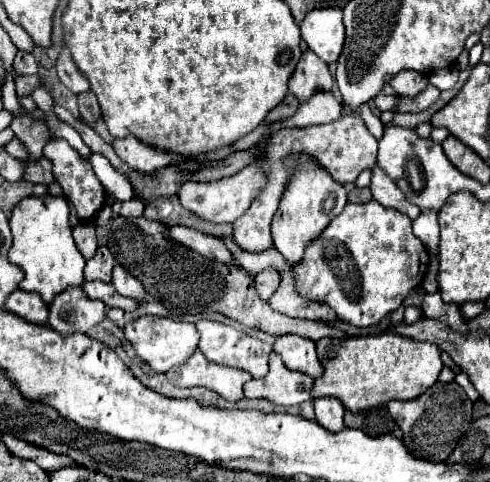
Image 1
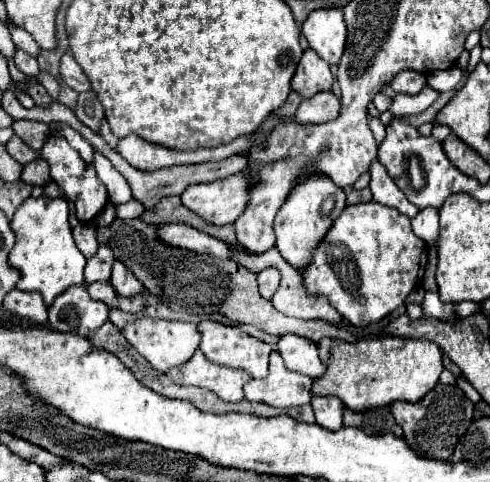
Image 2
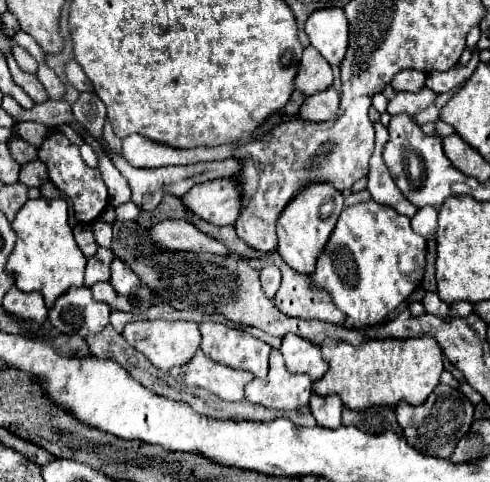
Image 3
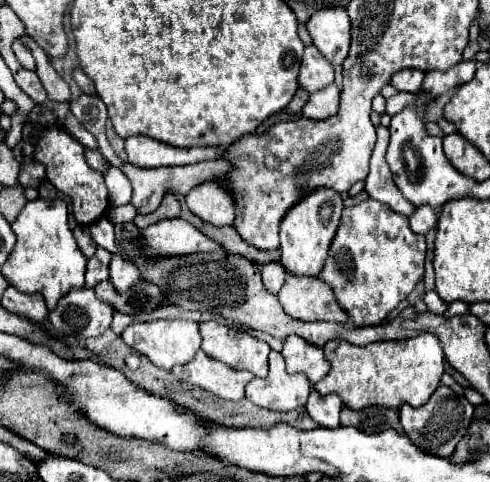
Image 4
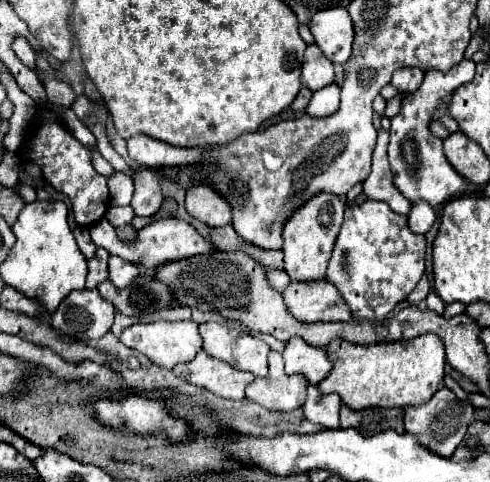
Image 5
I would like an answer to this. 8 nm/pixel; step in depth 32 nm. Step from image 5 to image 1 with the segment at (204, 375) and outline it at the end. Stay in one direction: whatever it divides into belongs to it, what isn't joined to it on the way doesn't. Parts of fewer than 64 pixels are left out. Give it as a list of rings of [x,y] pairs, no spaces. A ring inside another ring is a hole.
[[[196,350],[186,364],[170,368],[166,372],[166,378],[178,388],[204,386],[204,388],[218,392],[222,398],[236,402],[244,396],[242,386],[252,376],[244,370],[238,370],[238,368],[218,366],[218,364],[210,362],[200,350]]]

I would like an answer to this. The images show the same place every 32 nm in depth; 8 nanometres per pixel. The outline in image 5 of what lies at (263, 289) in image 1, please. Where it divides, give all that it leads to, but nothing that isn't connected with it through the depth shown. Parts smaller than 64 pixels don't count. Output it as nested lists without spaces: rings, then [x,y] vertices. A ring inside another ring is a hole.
[[[266,268],[266,280],[268,280],[268,284],[274,288],[274,290],[284,290],[286,288],[286,284],[288,284],[288,280],[290,280],[290,276],[286,274],[286,270],[278,270],[278,268]]]

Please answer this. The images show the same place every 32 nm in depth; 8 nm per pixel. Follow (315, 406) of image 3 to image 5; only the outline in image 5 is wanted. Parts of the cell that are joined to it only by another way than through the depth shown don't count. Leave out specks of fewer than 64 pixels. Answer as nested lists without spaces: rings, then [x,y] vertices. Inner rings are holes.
[[[308,386],[308,398],[304,402],[304,414],[314,424],[324,428],[338,428],[340,398],[336,394],[320,394],[316,386]]]

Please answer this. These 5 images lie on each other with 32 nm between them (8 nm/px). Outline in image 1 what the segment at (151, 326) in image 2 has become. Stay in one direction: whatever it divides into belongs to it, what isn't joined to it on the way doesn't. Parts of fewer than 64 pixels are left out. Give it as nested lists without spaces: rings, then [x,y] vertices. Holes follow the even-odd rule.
[[[140,316],[124,326],[126,340],[132,344],[138,358],[142,358],[154,372],[166,372],[174,366],[180,366],[192,356],[198,346],[196,326],[190,322],[176,322],[172,318],[156,318],[156,316]]]

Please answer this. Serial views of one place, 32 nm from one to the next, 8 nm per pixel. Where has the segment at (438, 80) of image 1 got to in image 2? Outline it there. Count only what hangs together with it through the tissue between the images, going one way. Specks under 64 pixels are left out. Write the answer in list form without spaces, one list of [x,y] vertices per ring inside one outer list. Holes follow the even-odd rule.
[[[448,68],[442,72],[430,72],[428,74],[428,86],[432,86],[434,90],[452,90],[460,78],[462,78],[462,70],[460,68]]]

